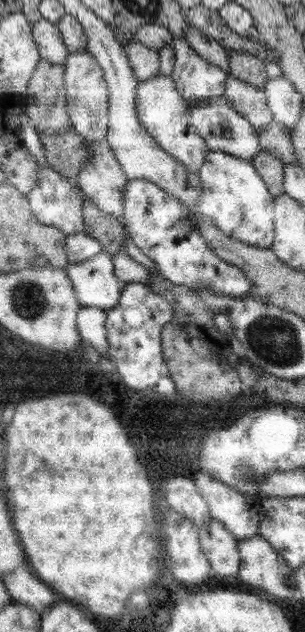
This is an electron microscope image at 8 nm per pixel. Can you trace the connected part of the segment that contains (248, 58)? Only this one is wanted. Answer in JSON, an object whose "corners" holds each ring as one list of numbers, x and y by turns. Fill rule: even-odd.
{"corners":[[228,50,230,64,229,75,245,83,254,86,257,90,263,90,268,77,265,61,253,56,250,52]]}

